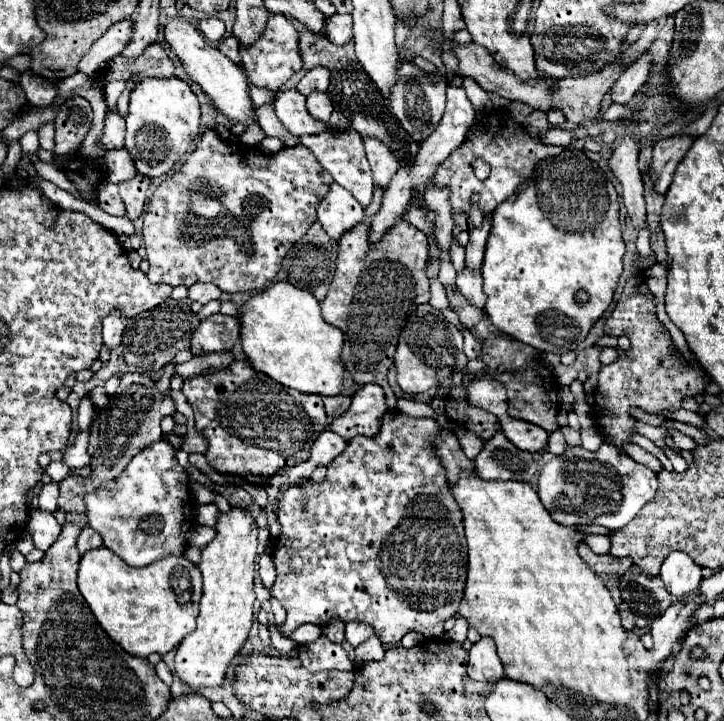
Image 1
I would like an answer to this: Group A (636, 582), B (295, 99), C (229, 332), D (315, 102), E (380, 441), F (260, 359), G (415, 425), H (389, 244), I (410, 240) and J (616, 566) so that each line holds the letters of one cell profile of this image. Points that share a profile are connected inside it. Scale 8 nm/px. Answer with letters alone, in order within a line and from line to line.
A
B
C
D
E G
F
H I
J

